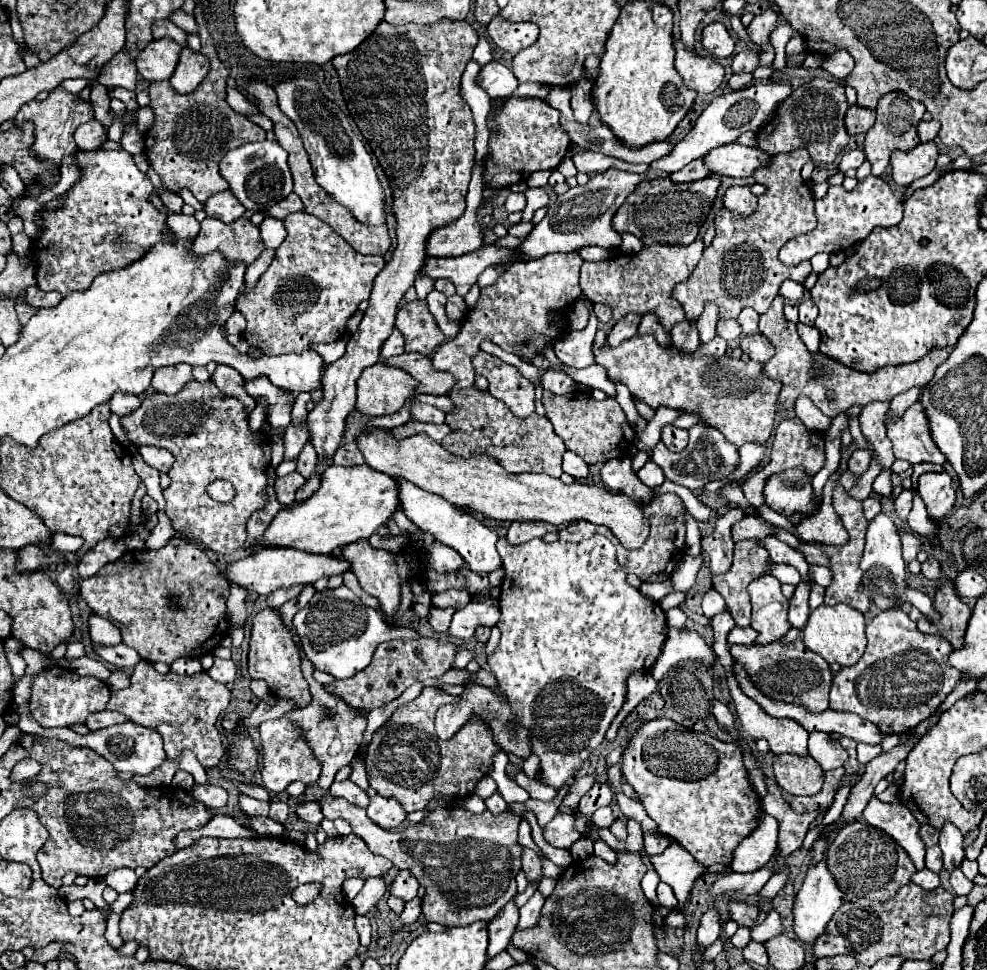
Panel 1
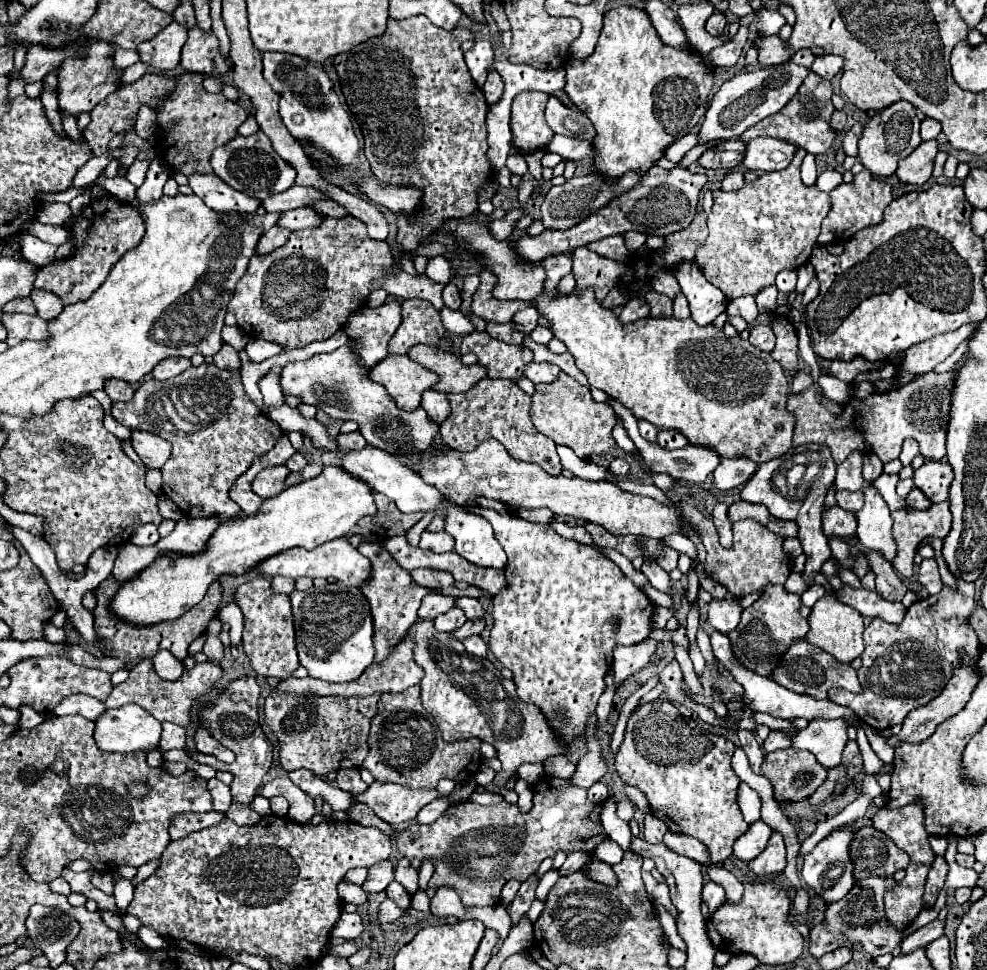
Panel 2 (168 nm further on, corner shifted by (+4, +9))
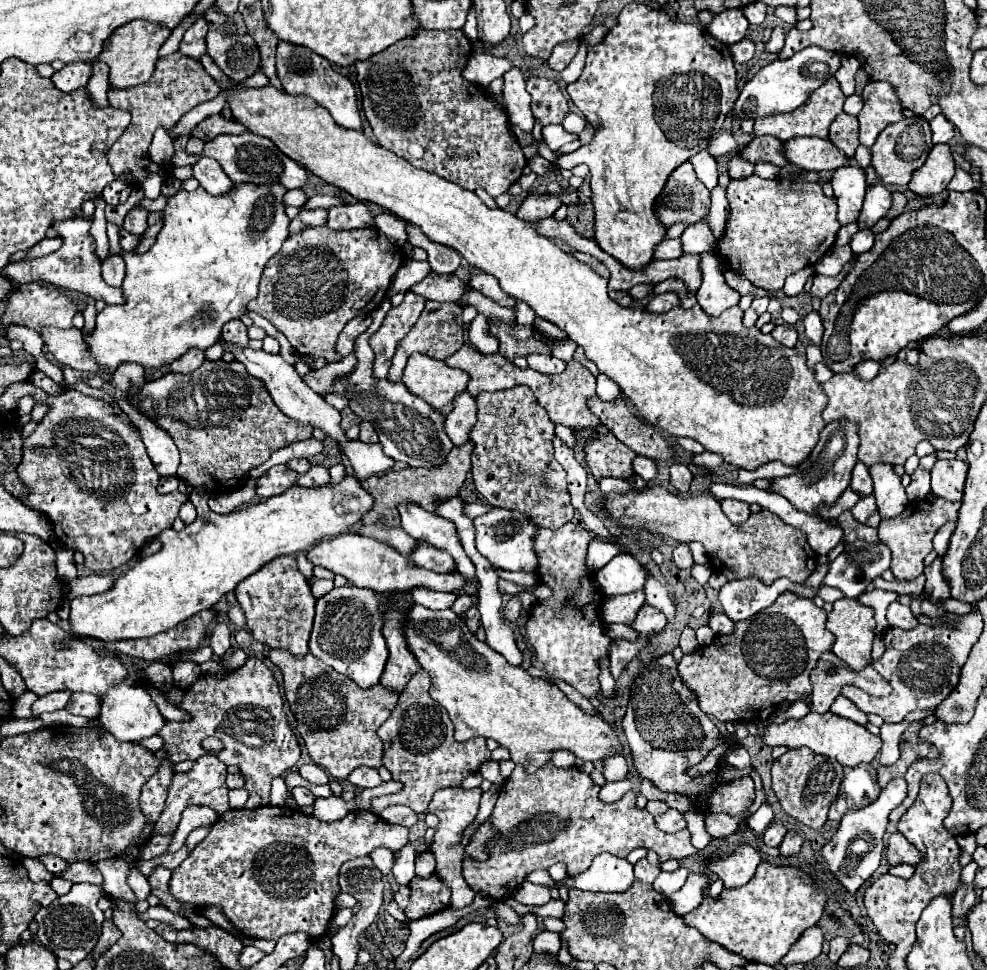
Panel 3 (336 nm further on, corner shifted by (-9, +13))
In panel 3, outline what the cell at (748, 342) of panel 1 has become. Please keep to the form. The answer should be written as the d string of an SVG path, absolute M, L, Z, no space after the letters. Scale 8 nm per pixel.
M776 324L776 328L772 330L772 336L774 336L774 340L778 340L780 344L784 344L784 346L788 346L788 348L796 348L798 334L796 334L794 326L788 326L788 324Z

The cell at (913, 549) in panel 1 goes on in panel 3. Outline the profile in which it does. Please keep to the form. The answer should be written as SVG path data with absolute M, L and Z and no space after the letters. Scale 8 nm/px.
M944 498L936 500L914 500L906 510L896 516L882 520L878 526L878 538L892 550L892 574L896 580L912 580L922 574L924 558L932 552L932 538L948 520L956 520L960 502L948 502Z

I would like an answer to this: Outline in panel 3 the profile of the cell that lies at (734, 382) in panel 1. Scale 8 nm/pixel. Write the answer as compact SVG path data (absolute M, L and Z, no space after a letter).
M232 80L218 84L222 90L230 90L226 102L232 116L252 134L270 138L284 154L288 154L288 158L302 164L310 174L324 182L348 192L352 198L378 204L418 226L432 242L454 248L474 268L498 278L500 288L508 296L526 302L536 316L550 320L564 330L570 340L584 348L586 358L620 386L622 394L632 400L640 416L654 428L676 438L692 438L706 450L720 454L724 462L744 470L756 470L772 460L798 466L818 444L820 430L826 426L822 412L828 398L816 382L814 372L806 366L806 354L798 348L782 346L758 328L746 328L742 324L744 312L738 306L728 308L718 318L704 314L698 304L690 310L672 308L672 312L666 314L652 314L644 308L622 308L608 296L606 278L558 248L556 242L540 236L532 224L518 220L508 210L488 208L474 192L464 190L442 176L414 168L408 160L402 160L394 152L368 140L364 132L340 128L326 108L316 106L316 100L308 100L306 96L294 98L282 88L272 86L240 88Z

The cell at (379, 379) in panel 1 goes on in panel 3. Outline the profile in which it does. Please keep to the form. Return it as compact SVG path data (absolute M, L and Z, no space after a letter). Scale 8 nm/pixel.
M412 354L402 376L414 396L426 400L444 416L452 410L452 400L466 390L468 380L470 376L464 370L454 370L442 360L424 354Z

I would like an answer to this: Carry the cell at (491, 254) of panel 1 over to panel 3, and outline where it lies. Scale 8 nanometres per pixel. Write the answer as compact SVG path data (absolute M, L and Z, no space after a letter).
M684 162L676 168L660 198L658 198L658 218L664 226L672 226L676 222L694 224L700 222L710 208L710 190L696 178L690 162Z

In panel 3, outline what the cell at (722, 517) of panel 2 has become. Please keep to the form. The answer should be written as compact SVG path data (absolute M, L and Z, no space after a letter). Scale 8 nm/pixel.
M720 500L724 514L734 522L734 524L742 524L748 520L750 516L750 504L738 502L738 500Z

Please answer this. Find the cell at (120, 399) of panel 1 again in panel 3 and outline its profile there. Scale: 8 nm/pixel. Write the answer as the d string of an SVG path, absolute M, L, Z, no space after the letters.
M120 364L120 368L114 372L112 386L126 392L130 386L142 386L144 382L144 368L140 368L140 364Z

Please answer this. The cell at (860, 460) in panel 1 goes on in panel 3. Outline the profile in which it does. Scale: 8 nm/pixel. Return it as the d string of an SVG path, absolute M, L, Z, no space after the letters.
M858 462L854 472L852 472L852 482L850 482L850 488L854 492L860 492L860 496L868 496L872 494L872 478L870 478L870 472L866 468L864 462Z

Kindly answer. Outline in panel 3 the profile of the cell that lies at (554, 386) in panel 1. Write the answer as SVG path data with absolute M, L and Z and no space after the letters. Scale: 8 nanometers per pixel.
M530 354L526 360L528 360L528 368L542 372L542 374L560 374L566 368L562 360L548 356L548 354Z

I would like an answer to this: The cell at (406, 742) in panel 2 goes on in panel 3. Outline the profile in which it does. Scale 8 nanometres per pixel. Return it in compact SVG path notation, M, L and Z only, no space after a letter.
M420 668L400 694L392 716L376 732L384 742L382 766L390 770L394 780L402 782L402 790L398 794L372 800L372 812L376 814L394 804L402 804L412 808L416 814L424 814L436 790L460 786L466 776L478 772L482 762L490 760L486 738L472 738L468 742L454 740L454 724L450 722L448 712L430 698L428 690L430 676Z

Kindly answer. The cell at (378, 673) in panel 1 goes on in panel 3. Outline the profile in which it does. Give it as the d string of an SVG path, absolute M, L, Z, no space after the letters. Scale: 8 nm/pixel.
M510 598L510 602L506 604L506 608L504 608L504 618L506 620L510 620L510 622L516 622L518 618L520 618L520 612L522 612L522 602L520 602L520 598Z

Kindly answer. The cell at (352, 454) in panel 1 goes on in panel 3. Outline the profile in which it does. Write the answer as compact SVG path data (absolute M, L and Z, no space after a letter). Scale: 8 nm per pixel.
M362 422L360 424L360 442L368 442L368 444L376 444L378 442L376 430L372 428L370 422Z

